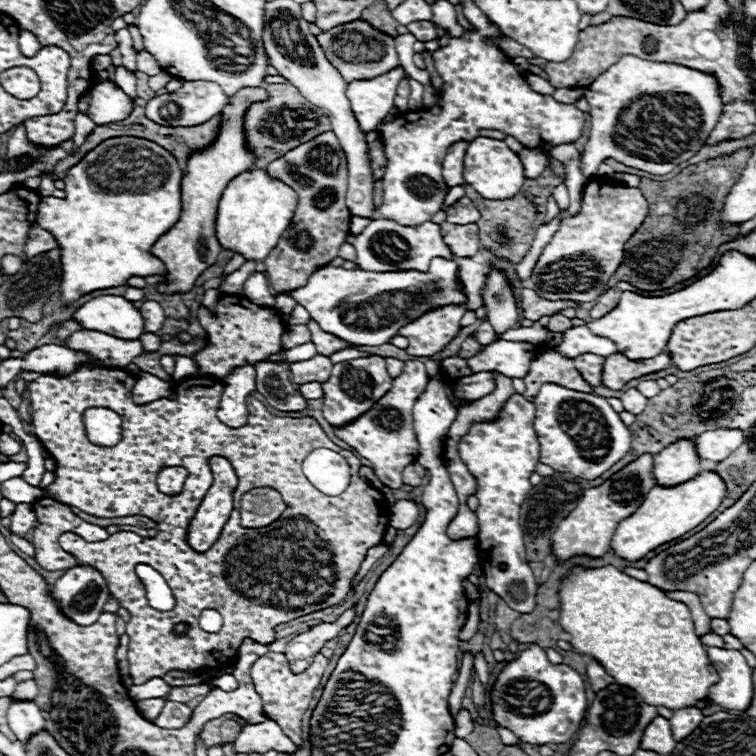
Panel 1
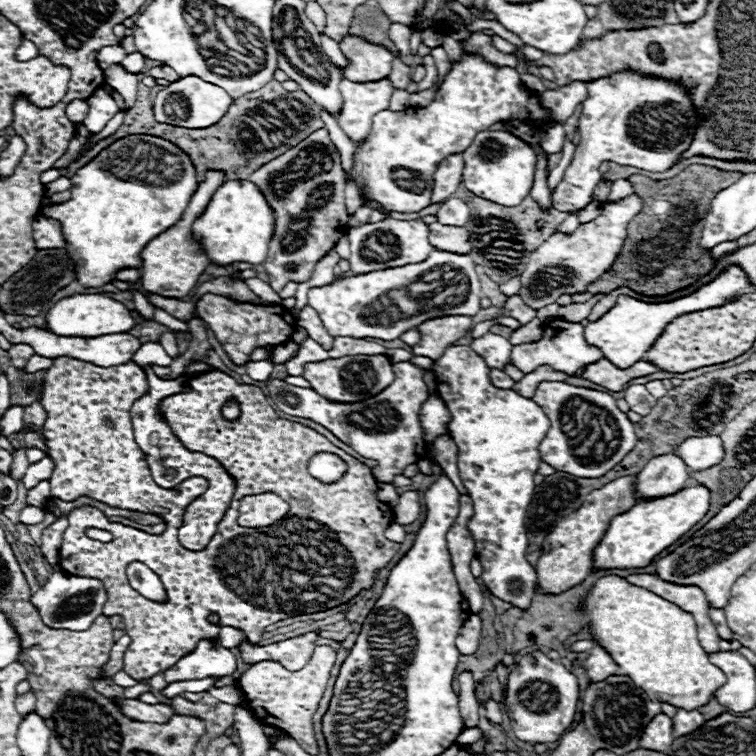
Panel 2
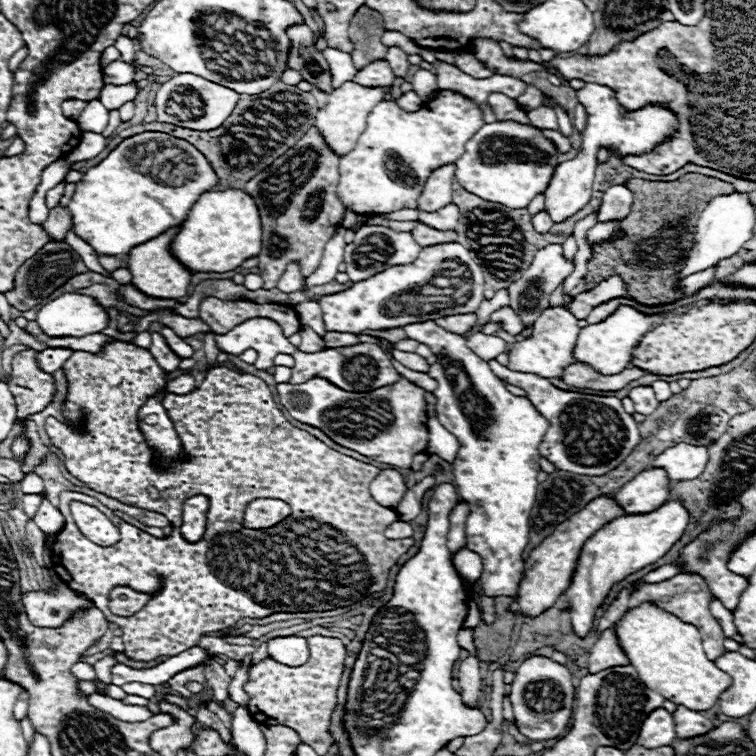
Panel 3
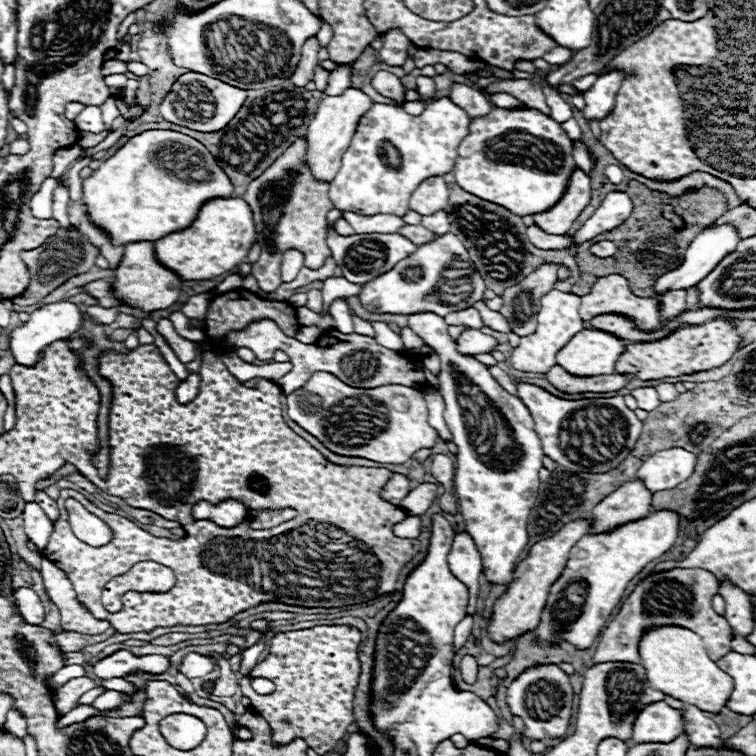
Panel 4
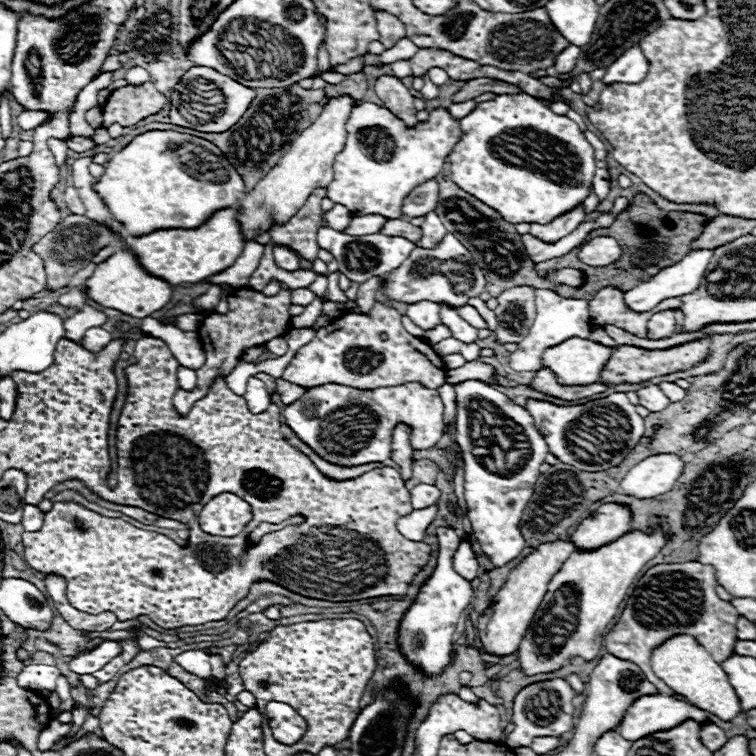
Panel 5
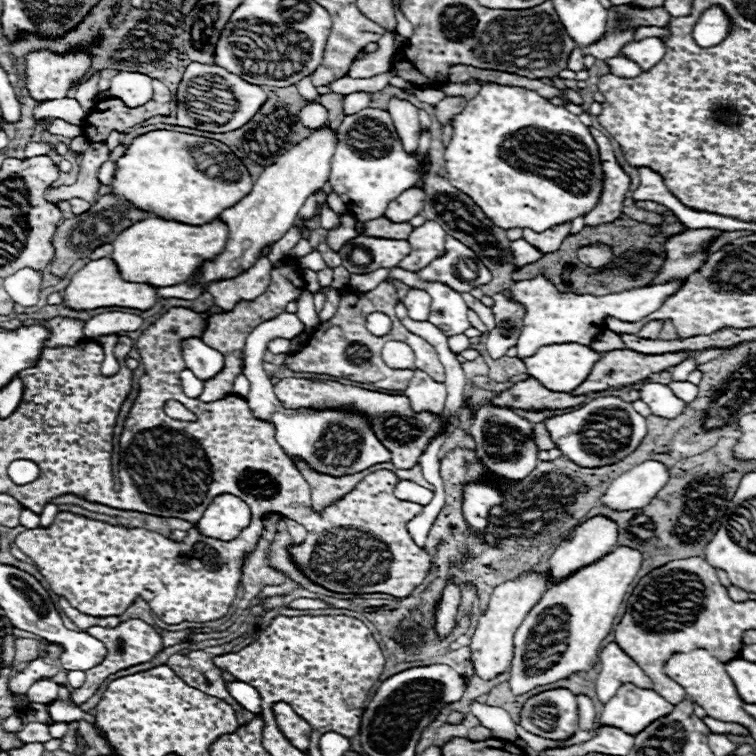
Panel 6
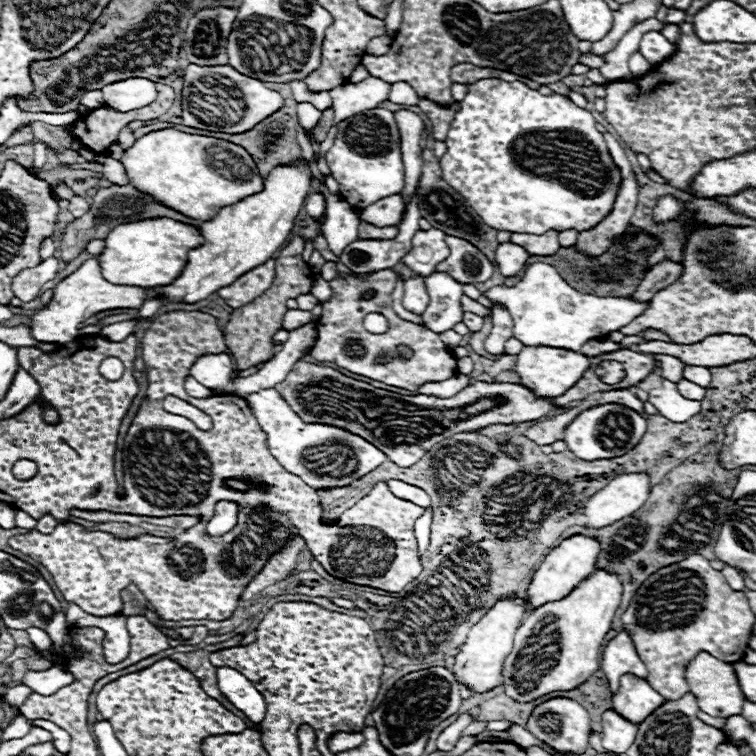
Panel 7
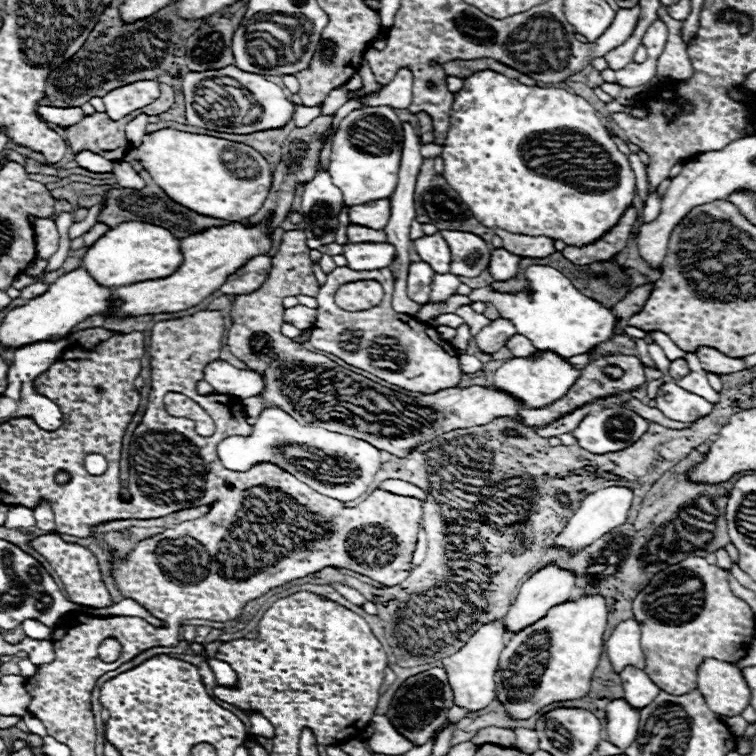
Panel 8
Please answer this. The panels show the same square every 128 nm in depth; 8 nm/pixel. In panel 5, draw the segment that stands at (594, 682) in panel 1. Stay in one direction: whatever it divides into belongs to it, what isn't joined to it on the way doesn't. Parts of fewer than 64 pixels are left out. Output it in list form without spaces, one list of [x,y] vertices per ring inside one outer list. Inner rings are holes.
[[[700,562],[684,564],[658,564],[650,568],[630,594],[626,608],[614,628],[604,636],[604,648],[608,654],[636,662],[644,676],[664,694],[674,694],[650,668],[650,654],[662,642],[672,638],[672,634],[694,636],[714,658],[724,662],[724,658],[734,654],[736,644],[736,618],[738,612],[730,602],[718,598],[714,590],[714,568]]]

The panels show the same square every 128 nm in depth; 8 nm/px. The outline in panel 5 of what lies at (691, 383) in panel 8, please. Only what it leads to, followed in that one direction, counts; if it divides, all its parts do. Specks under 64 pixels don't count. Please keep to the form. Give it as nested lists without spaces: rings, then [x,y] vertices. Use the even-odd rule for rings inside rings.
[[[662,382],[662,384],[660,384],[660,390],[670,398],[670,402],[676,402],[676,400],[680,400],[680,398],[686,396],[686,390],[680,388],[680,386],[674,384],[674,382]]]

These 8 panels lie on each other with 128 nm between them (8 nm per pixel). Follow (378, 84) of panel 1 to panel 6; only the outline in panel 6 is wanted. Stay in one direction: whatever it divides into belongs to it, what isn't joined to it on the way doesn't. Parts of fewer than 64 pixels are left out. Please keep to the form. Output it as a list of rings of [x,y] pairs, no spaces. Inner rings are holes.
[[[322,126],[314,130],[308,138],[304,138],[304,142],[298,142],[292,150],[288,150],[288,154],[282,154],[274,162],[274,166],[268,166],[264,174],[260,174],[260,178],[254,182],[252,192],[244,196],[236,206],[220,214],[220,218],[228,222],[228,230],[230,230],[226,250],[214,262],[206,262],[190,282],[210,284],[218,280],[228,280],[228,278],[236,278],[238,274],[254,266],[260,250],[280,240],[294,226],[294,218],[302,208],[302,204],[306,202],[306,198],[322,190],[322,186],[328,182],[330,160],[336,142],[338,142],[336,132]]]

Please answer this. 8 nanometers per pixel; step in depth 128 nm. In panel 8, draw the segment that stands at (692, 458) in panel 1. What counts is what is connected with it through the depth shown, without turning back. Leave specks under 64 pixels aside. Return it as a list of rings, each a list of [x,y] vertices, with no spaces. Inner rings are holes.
[[[546,564],[544,568],[540,568],[536,574],[532,574],[518,590],[518,596],[516,596],[516,602],[510,606],[508,614],[504,616],[504,622],[506,622],[506,628],[510,634],[522,630],[524,626],[530,626],[532,622],[540,620],[552,606],[560,604],[560,602],[566,602],[572,598],[574,594],[574,586],[576,586],[576,574],[570,572],[570,570],[564,570],[560,568],[558,564]]]

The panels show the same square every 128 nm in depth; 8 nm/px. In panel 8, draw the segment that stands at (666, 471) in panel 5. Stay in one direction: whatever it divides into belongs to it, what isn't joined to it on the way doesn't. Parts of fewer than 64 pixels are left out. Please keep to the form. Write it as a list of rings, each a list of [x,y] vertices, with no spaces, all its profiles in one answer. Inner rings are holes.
[[[610,486],[610,488],[602,488],[590,496],[586,496],[580,504],[580,508],[574,512],[574,516],[568,520],[566,528],[560,532],[560,536],[556,538],[554,544],[572,548],[572,550],[580,550],[588,544],[592,544],[594,540],[598,540],[602,534],[610,532],[612,528],[620,526],[626,522],[628,512],[632,508],[632,500],[634,500],[634,492],[626,486]]]

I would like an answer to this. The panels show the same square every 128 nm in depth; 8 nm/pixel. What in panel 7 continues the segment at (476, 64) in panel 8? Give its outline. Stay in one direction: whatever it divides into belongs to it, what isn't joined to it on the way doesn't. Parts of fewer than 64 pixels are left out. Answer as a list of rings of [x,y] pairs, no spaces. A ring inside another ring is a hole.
[[[466,62],[464,64],[456,64],[452,68],[450,78],[452,78],[452,82],[458,82],[458,84],[472,84],[472,82],[478,82],[480,78],[500,78],[508,82],[520,81],[535,90],[539,90],[541,87],[541,84],[524,76],[516,76],[514,73],[496,70],[496,68],[480,68],[480,66],[466,64]]]

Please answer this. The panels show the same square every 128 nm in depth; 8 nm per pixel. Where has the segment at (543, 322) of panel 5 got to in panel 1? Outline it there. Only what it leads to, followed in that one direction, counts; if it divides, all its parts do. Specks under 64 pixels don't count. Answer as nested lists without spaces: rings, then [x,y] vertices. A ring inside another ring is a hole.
[[[586,324],[578,326],[578,328],[568,328],[564,332],[564,342],[554,348],[560,354],[568,356],[568,358],[576,358],[580,354],[600,354],[600,356],[610,356],[616,352],[616,344],[610,338],[600,338],[596,334],[592,334]]]

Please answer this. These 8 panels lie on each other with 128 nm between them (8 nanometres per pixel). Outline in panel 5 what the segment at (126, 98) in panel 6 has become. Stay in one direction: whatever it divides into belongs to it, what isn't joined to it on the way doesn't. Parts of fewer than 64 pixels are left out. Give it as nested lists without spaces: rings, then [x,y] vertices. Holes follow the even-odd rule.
[[[134,66],[134,68],[130,68],[128,72],[126,72],[126,80],[128,80],[128,84],[142,84],[142,82],[148,82],[150,80],[150,74],[142,68],[142,66]]]

